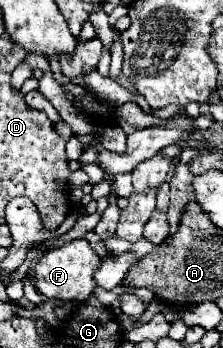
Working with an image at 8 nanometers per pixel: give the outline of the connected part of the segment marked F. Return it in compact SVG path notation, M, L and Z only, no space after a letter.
M84 239L70 241L58 249L46 251L32 267L32 277L36 289L48 299L64 299L64 301L86 301L94 291L94 269L98 269L100 257L90 249Z

